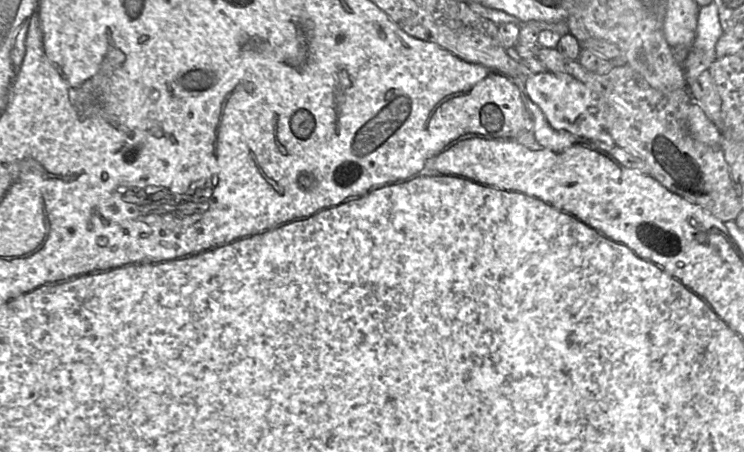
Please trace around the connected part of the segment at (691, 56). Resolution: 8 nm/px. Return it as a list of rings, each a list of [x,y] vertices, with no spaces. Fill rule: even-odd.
[[[714,1],[700,7],[696,39],[683,64],[688,91],[689,82],[693,82],[703,71],[708,70],[717,59],[715,47],[722,34],[718,8]]]

